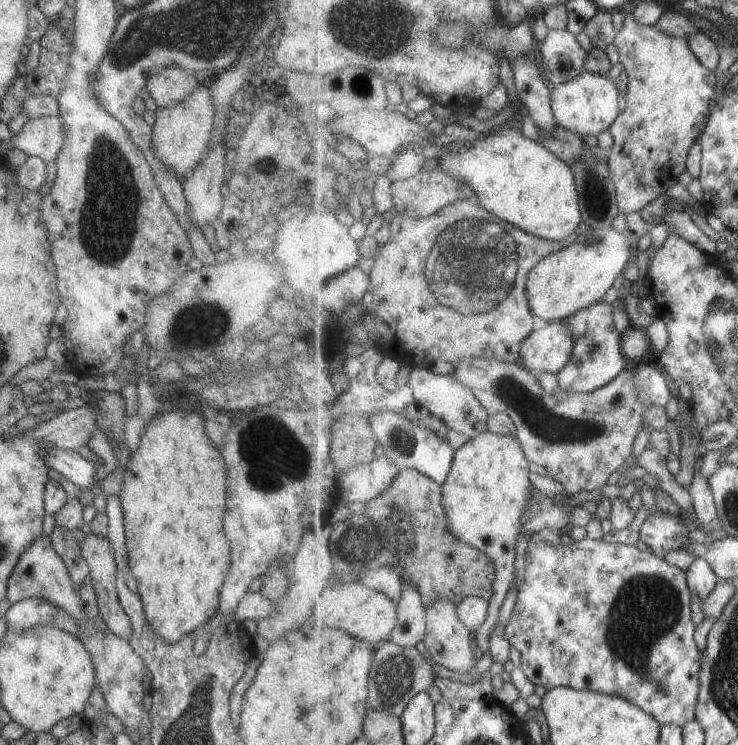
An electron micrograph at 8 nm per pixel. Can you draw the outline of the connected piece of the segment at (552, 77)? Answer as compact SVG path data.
M549 30L540 44L544 76L552 86L567 82L586 70L588 51L569 30Z

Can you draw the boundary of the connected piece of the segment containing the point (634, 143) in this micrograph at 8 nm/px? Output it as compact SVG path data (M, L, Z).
M632 12L623 13L624 25L615 37L619 62L624 66L628 77L626 107L609 131L613 137L609 163L612 181L616 184L618 207L625 216L639 212L644 206L661 197L665 190L679 182L679 176L687 170L687 154L693 143L703 134L709 120L711 96L715 94L717 78L713 71L704 65L693 52L687 37L668 35L655 25L641 24Z

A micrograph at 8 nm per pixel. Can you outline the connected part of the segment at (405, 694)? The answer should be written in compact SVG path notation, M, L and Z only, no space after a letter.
M387 640L374 649L374 661L369 682L369 706L378 711L389 711L400 717L407 705L421 691L435 682L433 675L433 660L429 662L415 647L404 647L396 642Z

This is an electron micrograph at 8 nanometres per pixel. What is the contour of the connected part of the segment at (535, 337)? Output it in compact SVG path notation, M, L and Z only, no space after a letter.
M548 321L524 340L520 363L530 371L558 374L571 360L575 344L576 338L568 323Z

